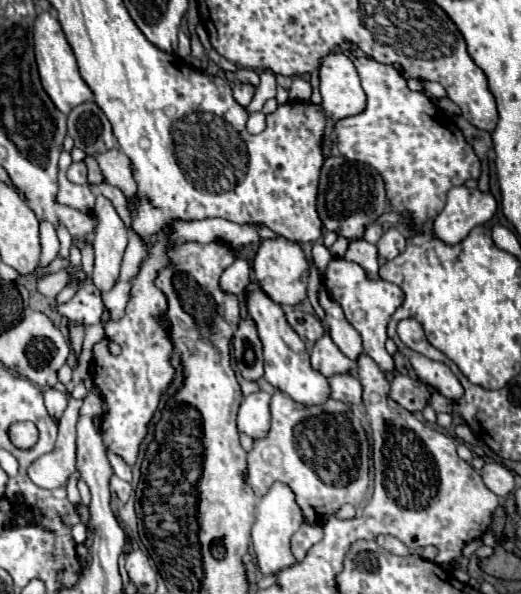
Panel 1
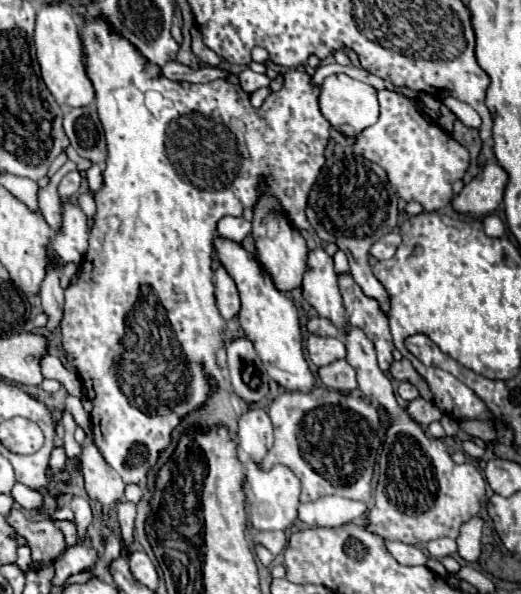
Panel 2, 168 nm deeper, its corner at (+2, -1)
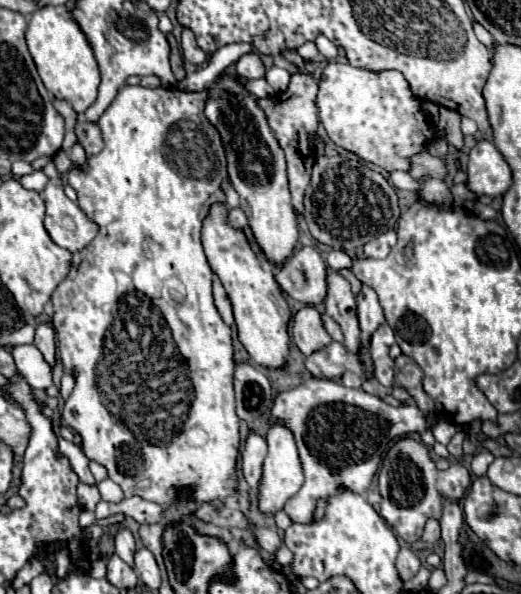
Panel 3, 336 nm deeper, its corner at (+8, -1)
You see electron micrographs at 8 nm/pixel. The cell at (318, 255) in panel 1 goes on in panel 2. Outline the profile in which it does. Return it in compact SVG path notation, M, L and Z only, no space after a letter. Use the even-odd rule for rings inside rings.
M322 247L308 253L308 267L300 289L320 317L328 317L340 331L346 329L348 321L338 291L338 275L334 273L332 257Z

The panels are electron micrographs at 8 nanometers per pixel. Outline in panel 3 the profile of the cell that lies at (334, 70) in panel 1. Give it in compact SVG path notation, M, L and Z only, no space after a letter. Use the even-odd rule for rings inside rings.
M330 63L320 79L318 117L328 137L342 149L348 149L386 171L410 167L408 157L430 143L430 119L412 95L410 85L398 71L364 71L352 65Z

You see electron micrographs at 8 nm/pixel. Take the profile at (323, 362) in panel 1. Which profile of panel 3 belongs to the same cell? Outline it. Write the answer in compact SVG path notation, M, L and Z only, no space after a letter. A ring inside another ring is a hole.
M302 307L294 315L294 343L298 349L308 357L310 353L316 353L318 349L324 349L330 345L330 335L324 331L320 313L314 307Z

